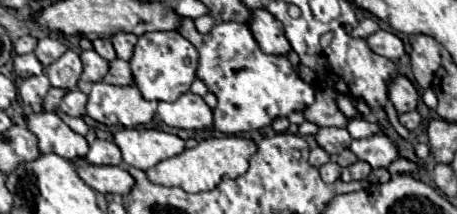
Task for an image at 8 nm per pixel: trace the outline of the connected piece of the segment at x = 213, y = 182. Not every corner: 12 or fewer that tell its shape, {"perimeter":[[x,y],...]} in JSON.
{"perimeter":[[243,137],[205,139],[149,167],[147,179],[187,193],[239,177],[255,153]]}

